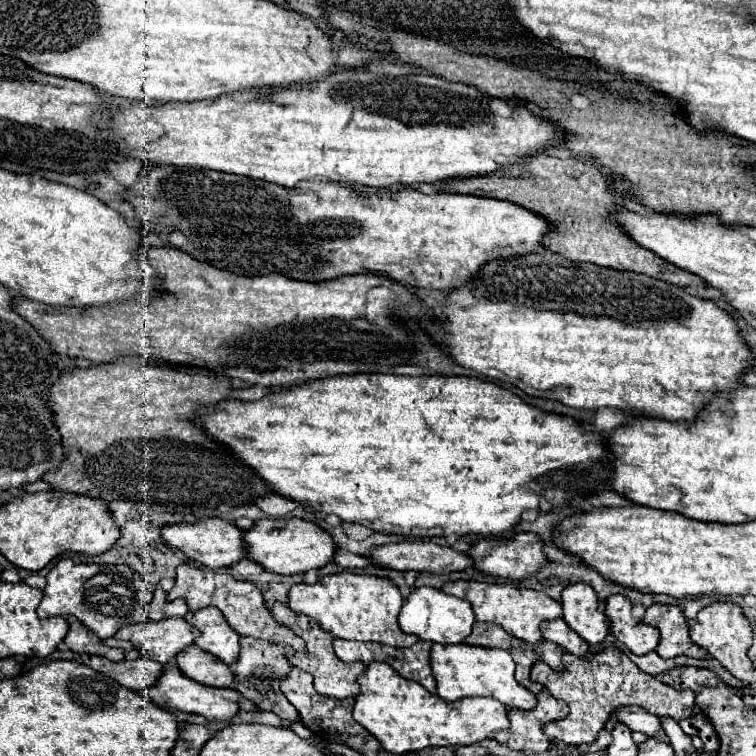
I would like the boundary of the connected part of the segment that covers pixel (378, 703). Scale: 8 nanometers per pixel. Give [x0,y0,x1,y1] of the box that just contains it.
[354,663,510,755]

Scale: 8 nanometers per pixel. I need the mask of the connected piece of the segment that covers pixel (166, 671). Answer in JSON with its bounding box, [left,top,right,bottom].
[144,663,240,721]

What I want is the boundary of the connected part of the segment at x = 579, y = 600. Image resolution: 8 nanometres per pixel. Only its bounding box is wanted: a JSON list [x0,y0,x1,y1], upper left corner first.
[562,585,610,645]

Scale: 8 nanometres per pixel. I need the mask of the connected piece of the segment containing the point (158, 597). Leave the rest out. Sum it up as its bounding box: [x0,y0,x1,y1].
[148,585,188,621]

